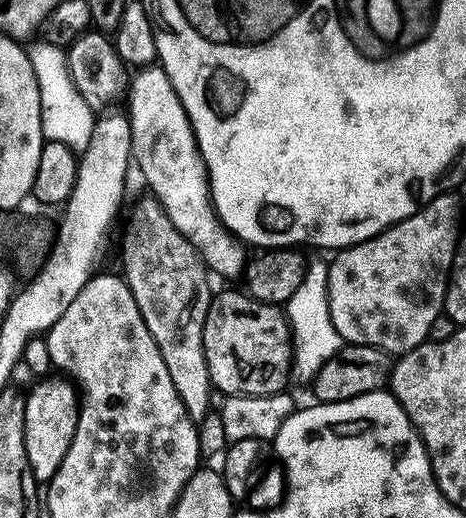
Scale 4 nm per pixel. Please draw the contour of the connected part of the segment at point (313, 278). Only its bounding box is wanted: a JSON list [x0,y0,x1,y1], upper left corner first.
[286,263,342,381]

